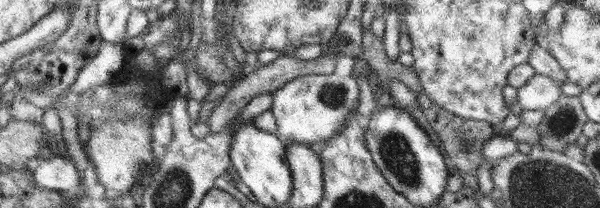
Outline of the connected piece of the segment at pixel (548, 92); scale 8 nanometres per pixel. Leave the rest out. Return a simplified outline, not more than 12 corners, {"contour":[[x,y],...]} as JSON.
{"contour":[[535,73],[518,88],[525,110],[547,110],[562,95],[560,83]]}

